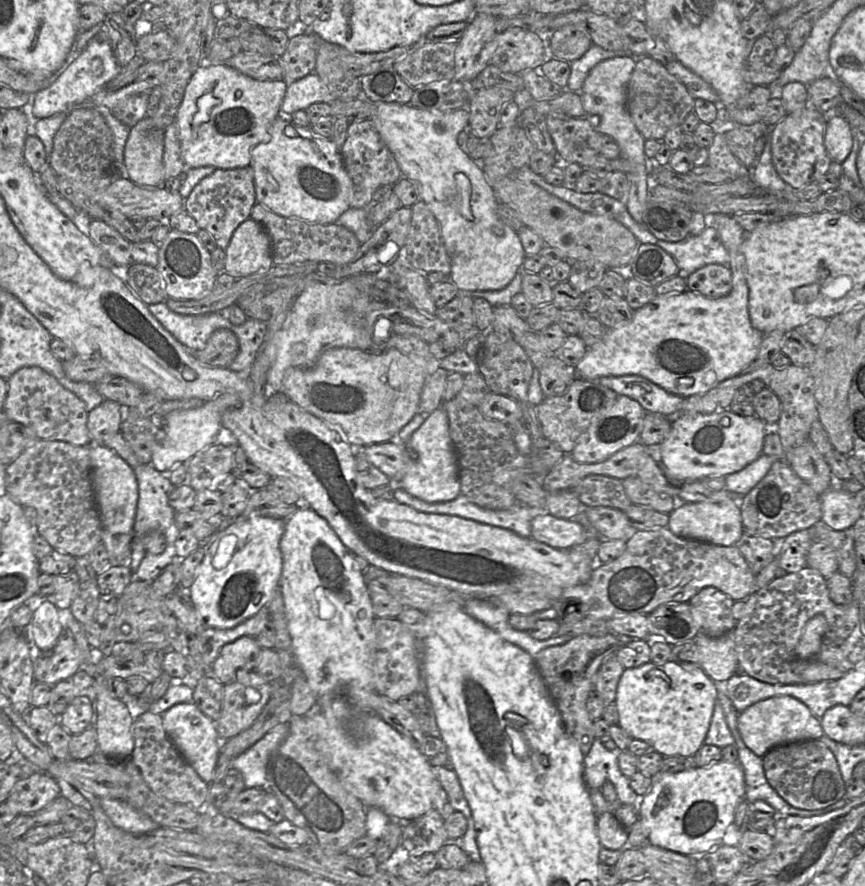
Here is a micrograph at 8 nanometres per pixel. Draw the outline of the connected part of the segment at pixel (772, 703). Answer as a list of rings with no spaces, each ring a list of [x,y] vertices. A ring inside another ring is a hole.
[[[791,696],[771,697],[749,706],[738,714],[737,726],[746,746],[761,757],[776,746],[819,739],[824,735],[820,719],[805,704]]]

